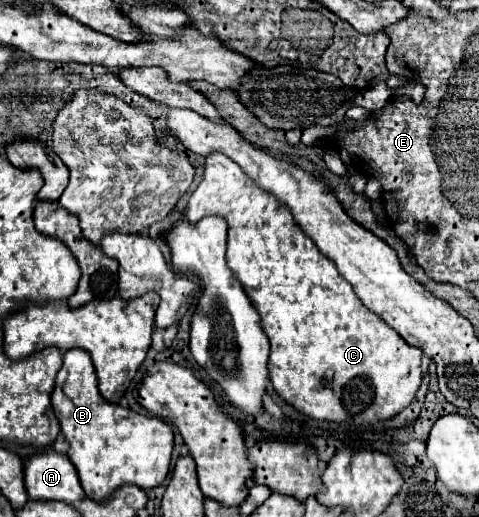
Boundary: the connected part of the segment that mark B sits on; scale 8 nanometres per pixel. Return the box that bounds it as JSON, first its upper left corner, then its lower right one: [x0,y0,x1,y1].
[52,349,174,501]

